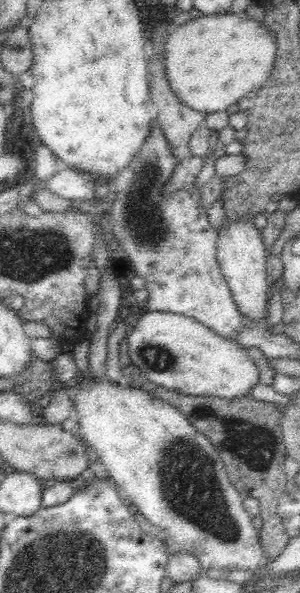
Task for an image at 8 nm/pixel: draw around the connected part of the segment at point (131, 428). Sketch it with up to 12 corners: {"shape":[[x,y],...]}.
{"shape":[[86,379],[75,431],[202,572],[268,565],[215,445]]}

